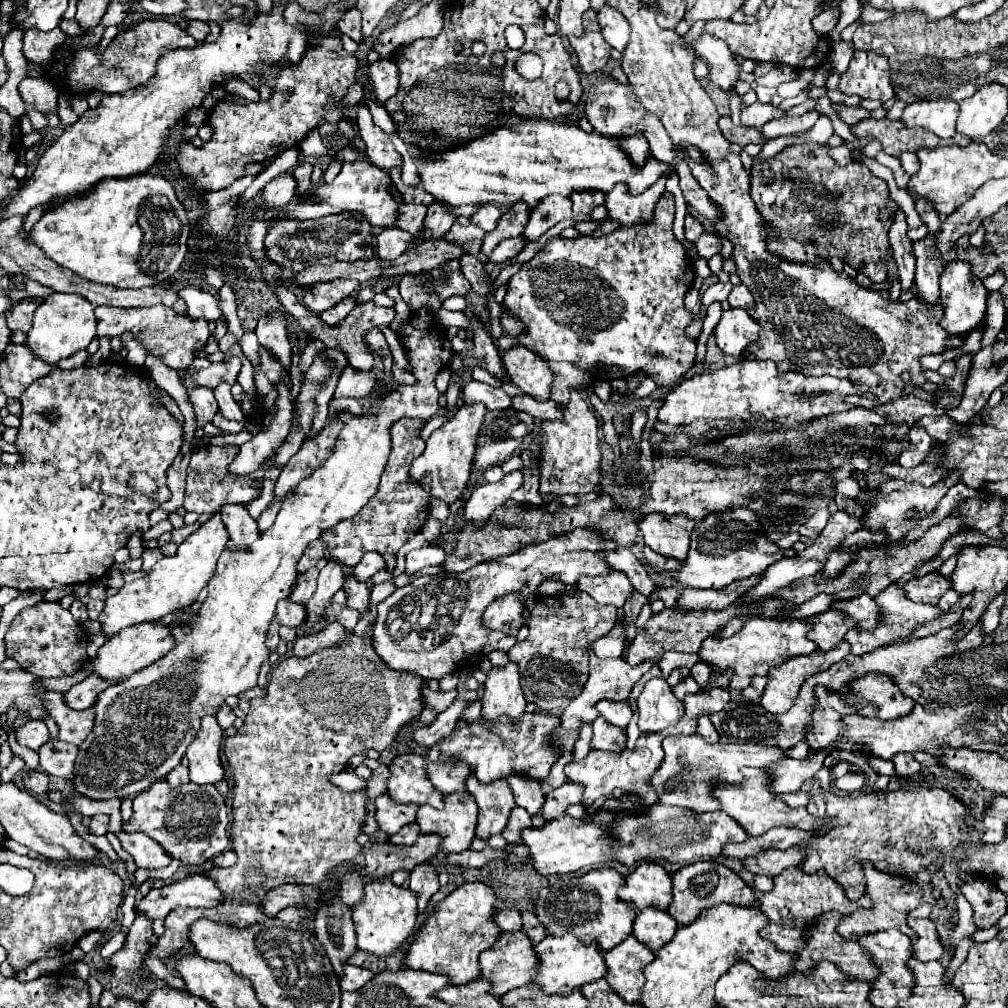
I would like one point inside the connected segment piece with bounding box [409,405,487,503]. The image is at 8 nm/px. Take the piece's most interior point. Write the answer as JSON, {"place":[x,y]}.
{"place":[448,458]}

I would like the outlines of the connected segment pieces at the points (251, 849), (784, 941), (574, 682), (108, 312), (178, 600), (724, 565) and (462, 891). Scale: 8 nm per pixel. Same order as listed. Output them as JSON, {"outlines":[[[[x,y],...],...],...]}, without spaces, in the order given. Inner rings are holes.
{"outlines":[[[[367,629],[363,635],[355,635],[353,631],[347,631],[347,639],[331,649],[317,649],[313,655],[301,659],[301,657],[287,657],[287,659],[281,659],[279,665],[273,669],[271,673],[271,681],[267,685],[267,695],[261,697],[261,699],[251,699],[249,705],[249,713],[245,715],[245,723],[237,729],[237,735],[233,737],[227,737],[225,739],[225,757],[227,757],[227,763],[231,767],[231,781],[233,781],[233,791],[231,791],[231,799],[233,799],[233,823],[231,823],[231,831],[233,831],[233,851],[237,853],[237,863],[227,869],[213,869],[209,871],[209,877],[215,879],[217,887],[223,891],[225,895],[225,903],[221,903],[219,907],[215,909],[183,909],[179,907],[177,911],[171,911],[165,919],[165,933],[159,937],[157,945],[149,951],[151,957],[157,957],[157,959],[167,959],[169,955],[173,955],[177,949],[183,947],[183,943],[187,941],[187,933],[189,933],[189,923],[201,919],[201,915],[209,915],[211,919],[217,919],[219,923],[235,923],[237,927],[245,927],[245,923],[255,923],[259,919],[267,919],[267,915],[263,915],[261,911],[261,901],[263,901],[263,895],[273,889],[273,887],[279,887],[283,883],[319,883],[323,881],[325,877],[333,875],[329,871],[339,871],[341,865],[347,865],[353,861],[353,857],[359,857],[361,853],[361,845],[355,841],[357,835],[361,835],[361,825],[363,825],[363,819],[365,819],[365,795],[363,793],[345,793],[341,791],[339,787],[331,785],[329,783],[329,775],[331,773],[339,773],[347,767],[347,761],[357,755],[357,753],[363,753],[363,751],[369,751],[369,749],[375,749],[375,751],[383,751],[385,747],[389,747],[395,739],[395,735],[399,733],[399,729],[415,719],[425,703],[423,703],[423,695],[421,695],[421,687],[423,687],[423,679],[415,673],[409,673],[409,671],[393,671],[387,667],[387,663],[375,653],[373,649],[373,633],[371,629]]],[[[799,867],[785,869],[781,875],[773,877],[773,883],[775,887],[771,891],[759,895],[759,909],[769,919],[769,923],[759,931],[759,935],[763,939],[769,939],[779,951],[787,953],[797,953],[801,951],[801,947],[805,947],[805,927],[823,911],[837,911],[841,915],[849,915],[859,907],[871,907],[871,899],[867,895],[851,901],[845,897],[845,891],[841,891],[841,887],[837,887],[833,879],[825,879],[825,875],[807,875]]],[[[575,585],[565,587],[557,595],[537,597],[531,609],[531,621],[527,625],[527,639],[517,643],[507,653],[509,661],[519,665],[525,699],[535,703],[541,711],[563,711],[565,705],[581,693],[587,681],[589,647],[593,641],[605,637],[613,629],[615,621],[615,607],[595,603]]],[[[101,305],[95,309],[97,315],[97,335],[109,335],[117,337],[123,333],[131,333],[135,339],[145,339],[145,349],[149,355],[157,355],[163,359],[163,363],[169,369],[183,371],[185,367],[191,365],[195,359],[195,351],[203,351],[209,339],[209,327],[205,319],[187,319],[185,315],[179,315],[171,311],[169,307],[157,305],[157,307],[147,307],[147,309],[121,309],[121,307],[109,307]]],[[[215,513],[213,519],[203,523],[195,533],[191,533],[179,545],[179,551],[175,557],[163,557],[153,565],[153,569],[145,577],[125,583],[119,589],[119,593],[107,597],[105,609],[97,619],[101,623],[101,633],[105,637],[113,637],[115,633],[119,633],[129,625],[137,625],[143,621],[157,621],[175,609],[193,605],[197,601],[199,591],[213,577],[215,563],[223,553],[227,541],[229,541],[229,535],[225,531],[225,525],[221,523],[221,515]]],[[[737,507],[725,513],[707,515],[691,533],[691,549],[687,559],[671,577],[693,589],[723,589],[737,579],[747,579],[763,573],[775,559],[781,557],[781,549],[765,539],[757,531],[757,517],[749,507]]],[[[463,883],[443,901],[435,905],[427,921],[419,927],[405,955],[405,965],[409,969],[429,971],[447,975],[451,985],[465,985],[479,977],[477,957],[495,943],[501,933],[493,923],[493,903],[495,893],[483,883]]]]}

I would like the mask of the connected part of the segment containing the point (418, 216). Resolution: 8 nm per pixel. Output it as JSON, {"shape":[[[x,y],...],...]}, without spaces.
{"shape":[[[399,205],[399,215],[395,219],[395,227],[409,231],[411,235],[421,233],[423,229],[423,219],[425,219],[427,207],[425,205]]]}

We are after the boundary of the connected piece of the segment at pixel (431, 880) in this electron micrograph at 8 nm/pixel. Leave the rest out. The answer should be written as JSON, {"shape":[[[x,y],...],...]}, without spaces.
{"shape":[[[429,863],[415,865],[409,875],[409,889],[417,895],[417,909],[423,911],[427,907],[427,901],[431,899],[431,895],[439,891],[435,867]]]}

